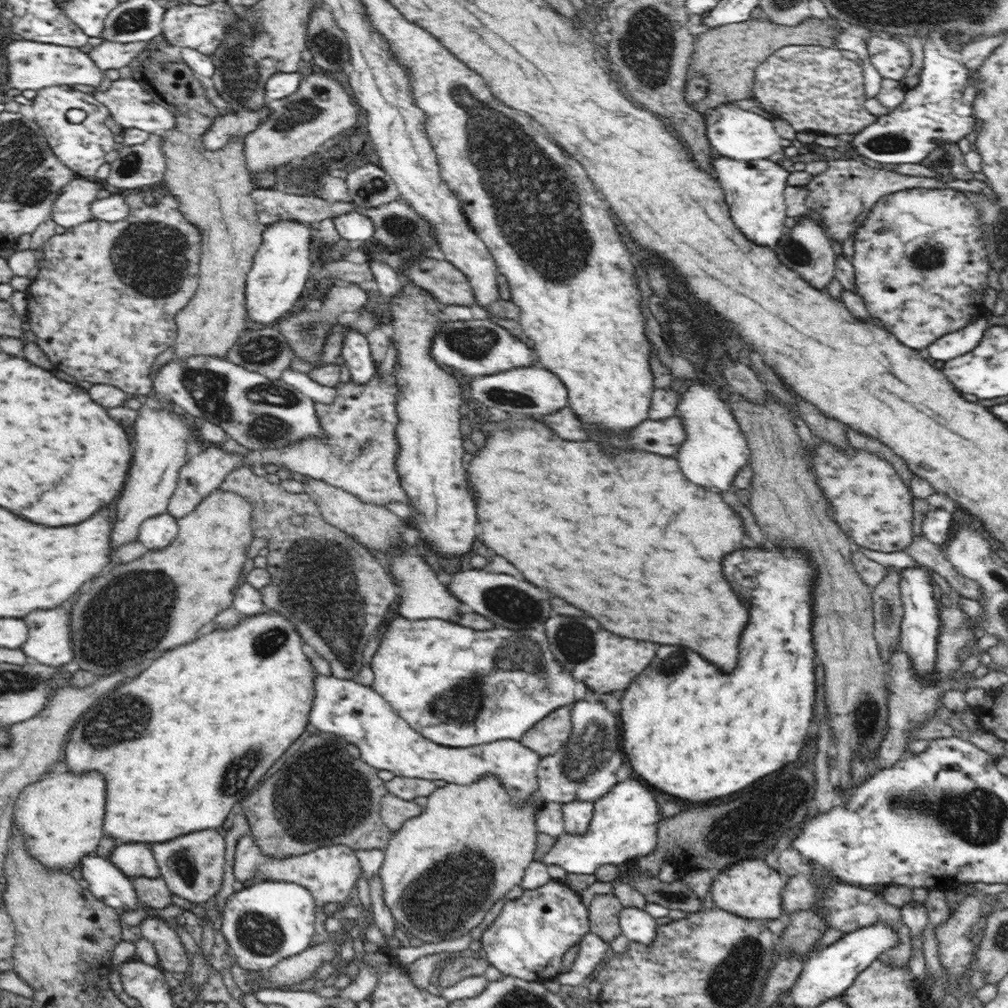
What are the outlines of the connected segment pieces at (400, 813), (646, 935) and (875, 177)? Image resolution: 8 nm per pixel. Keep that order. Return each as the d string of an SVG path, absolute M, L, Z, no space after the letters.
M390 793L381 798L380 816L384 824L393 832L400 830L406 820L421 814L422 807L414 801L398 798Z
M624 907L619 917L622 933L631 942L652 945L657 936L655 919L638 908Z
M834 159L826 160L827 169L819 175L814 176L810 180L809 184L805 187L808 190L808 196L806 196L806 207L808 209L815 210L818 214L821 214L823 218L823 224L820 222L818 225L822 226L824 233L828 235L828 239L837 240L842 244L850 234L856 234L858 227L854 225L854 221L858 218L861 212L868 212L874 203L887 194L894 194L906 189L922 188L922 189L945 189L945 182L942 179L928 178L922 176L908 176L905 174L900 174L899 172L894 172L890 167L886 168L872 168L866 165L859 159Z

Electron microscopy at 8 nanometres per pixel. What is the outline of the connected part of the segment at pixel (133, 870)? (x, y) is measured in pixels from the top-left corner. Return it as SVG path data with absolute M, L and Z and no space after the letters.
M120 842L111 851L110 859L123 874L130 878L144 876L154 879L160 877L158 863L151 851L150 844L146 844L146 842L142 842L142 844Z

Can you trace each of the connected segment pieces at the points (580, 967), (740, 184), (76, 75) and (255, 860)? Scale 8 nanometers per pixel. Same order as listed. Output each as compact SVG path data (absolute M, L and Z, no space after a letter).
M587 933L576 945L580 945L580 952L569 970L569 976L563 978L574 986L580 985L587 976L592 976L593 970L600 966L611 948L608 942L593 933Z
M715 154L711 160L714 168L712 176L726 192L726 204L730 206L730 216L734 224L750 238L752 242L776 246L778 239L784 234L787 212L784 190L787 188L789 172L777 162L769 159L755 161L739 161Z
M13 40L4 48L6 70L8 70L8 86L18 90L39 91L46 86L76 86L87 84L99 86L104 71L94 63L86 52L76 48L38 43L29 40Z
M244 835L236 842L234 857L234 875L236 880L246 882L294 882L309 890L314 901L317 903L317 916L315 924L315 935L310 942L310 947L326 943L329 933L325 930L324 921L327 916L324 906L329 903L337 903L341 906L348 899L350 892L356 886L357 880L362 876L362 868L354 853L355 849L346 845L334 845L318 848L306 854L286 856L286 858L274 858L266 856L255 843L253 836Z

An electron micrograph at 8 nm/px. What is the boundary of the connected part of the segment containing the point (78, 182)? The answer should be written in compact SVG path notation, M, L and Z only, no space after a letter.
M78 176L62 188L61 194L53 202L51 218L56 221L57 225L66 229L89 221L93 216L91 204L98 198L98 192L102 189L103 186L96 179L89 180Z

